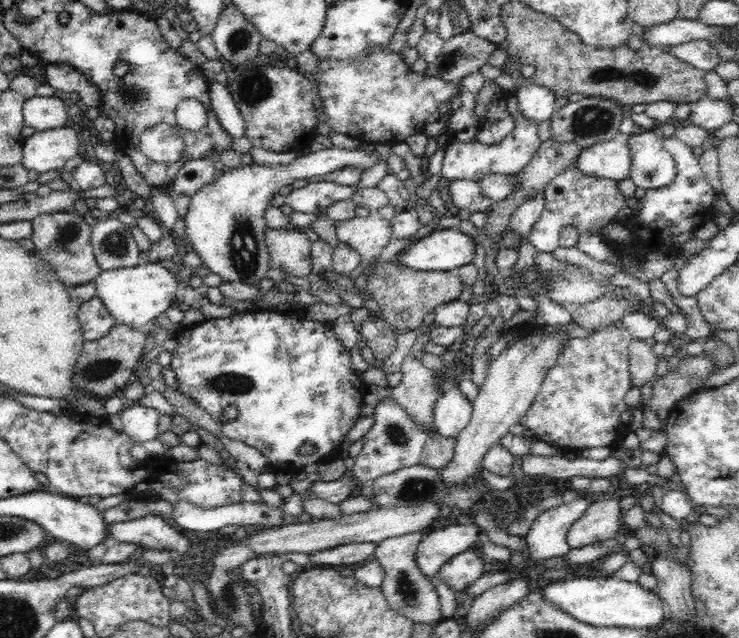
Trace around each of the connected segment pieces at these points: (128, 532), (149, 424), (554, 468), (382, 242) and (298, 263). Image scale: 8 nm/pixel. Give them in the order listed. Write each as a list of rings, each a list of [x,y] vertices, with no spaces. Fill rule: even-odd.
[[[148,514],[137,520],[109,524],[111,530],[110,543],[126,542],[143,545],[158,551],[176,550],[186,554],[190,550],[190,540],[183,532],[175,530],[164,522],[164,517],[157,514]]]
[[[142,405],[129,406],[120,412],[123,432],[136,443],[156,440],[160,415],[157,410]]]
[[[564,453],[552,456],[526,454],[521,463],[522,472],[531,479],[552,477],[569,480],[572,477],[584,476],[590,479],[609,478],[617,482],[621,480],[626,466],[624,461],[612,456],[598,461]]]
[[[377,213],[335,222],[335,229],[339,242],[361,254],[362,264],[372,263],[393,239],[391,220]]]
[[[267,228],[265,241],[272,269],[282,269],[290,276],[307,276],[311,272],[312,242],[298,230]]]

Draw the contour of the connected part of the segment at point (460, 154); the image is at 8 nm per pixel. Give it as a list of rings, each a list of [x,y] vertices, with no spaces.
[[[514,94],[508,98],[508,113],[512,114],[515,121],[515,128],[510,136],[504,137],[494,146],[483,145],[478,141],[478,137],[471,138],[468,142],[458,141],[455,138],[448,137],[443,141],[446,150],[441,168],[442,177],[449,181],[454,180],[472,180],[489,176],[488,174],[506,174],[514,175],[520,172],[522,168],[528,166],[529,160],[536,154],[536,150],[541,145],[538,137],[539,122],[526,121],[524,115],[518,111],[518,99]]]

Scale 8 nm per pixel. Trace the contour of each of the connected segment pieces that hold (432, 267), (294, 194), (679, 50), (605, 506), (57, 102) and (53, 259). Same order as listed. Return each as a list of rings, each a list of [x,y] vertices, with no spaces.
[[[458,229],[434,230],[404,249],[394,262],[418,271],[453,272],[472,262],[474,249],[474,238]]]
[[[309,182],[304,188],[292,190],[285,198],[285,204],[291,206],[296,212],[308,214],[323,211],[340,200],[352,200],[354,194],[360,190],[358,184],[348,187],[334,182]]]
[[[708,40],[691,41],[687,44],[669,48],[669,50],[671,50],[671,55],[702,71],[714,70],[717,64],[720,63],[718,50]]]
[[[612,492],[590,503],[580,520],[576,520],[568,530],[566,534],[568,547],[583,548],[614,537],[622,519],[620,518],[620,497],[620,492]]]
[[[40,97],[24,101],[24,123],[35,131],[63,128],[67,124],[68,106],[64,100],[55,97]]]
[[[75,210],[40,213],[40,216],[33,217],[30,222],[33,228],[31,239],[35,245],[33,252],[40,258],[40,262],[53,270],[53,274],[64,283],[68,291],[72,287],[86,284],[89,280],[95,280],[102,272],[91,245],[92,226],[83,215]]]

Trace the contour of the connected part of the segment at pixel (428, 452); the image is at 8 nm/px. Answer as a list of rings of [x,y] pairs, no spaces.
[[[427,428],[423,430],[428,433],[428,440],[424,445],[423,455],[419,464],[433,468],[434,470],[441,470],[454,456],[453,452],[456,439],[455,437],[446,438],[436,430],[427,430]]]

